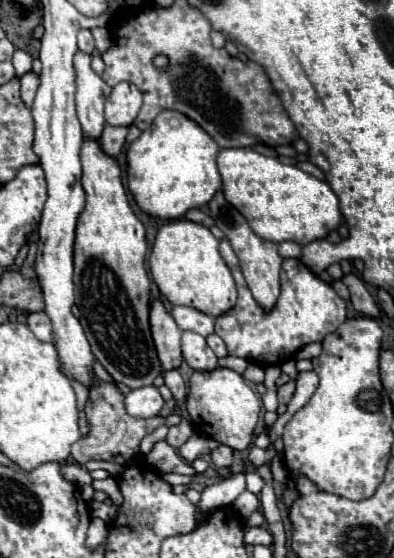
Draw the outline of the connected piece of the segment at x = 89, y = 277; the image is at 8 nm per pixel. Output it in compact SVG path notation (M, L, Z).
M85 139L81 145L81 163L83 177L81 185L85 189L85 209L77 219L75 231L75 305L79 307L79 321L89 337L95 359L111 373L119 383L125 383L131 389L153 385L153 379L161 375L161 363L151 339L149 329L149 275L145 271L145 227L133 213L129 197L121 181L121 167L115 157L107 155L101 149L99 139Z

